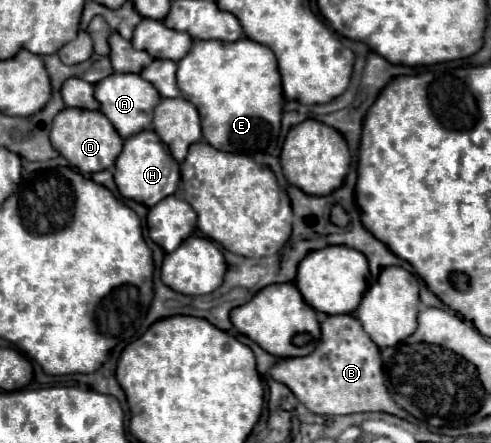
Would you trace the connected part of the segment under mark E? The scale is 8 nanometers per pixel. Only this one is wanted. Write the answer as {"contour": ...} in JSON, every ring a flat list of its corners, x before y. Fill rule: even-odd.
{"contour":[[248,38,236,42,196,40,192,50,178,62,176,80,182,96,198,108,202,136,210,146,248,156,274,150,284,96,278,64,268,46]]}

